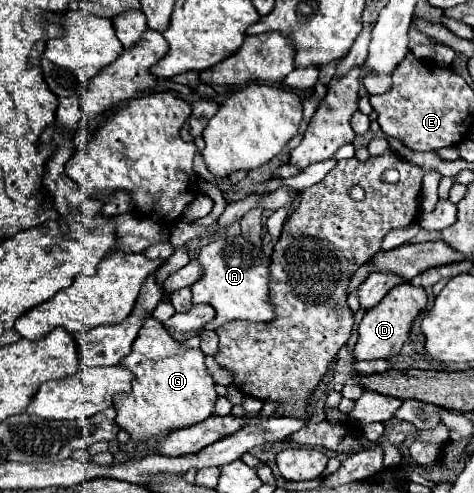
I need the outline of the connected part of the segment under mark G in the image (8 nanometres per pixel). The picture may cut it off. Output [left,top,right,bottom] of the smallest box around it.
[114,316,218,440]

